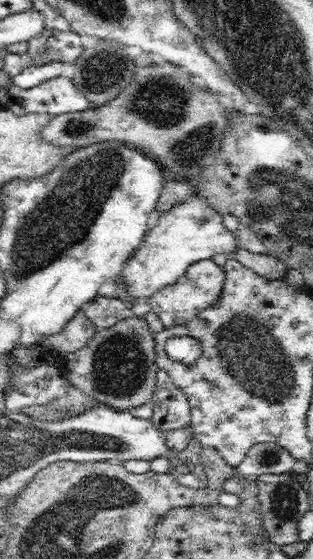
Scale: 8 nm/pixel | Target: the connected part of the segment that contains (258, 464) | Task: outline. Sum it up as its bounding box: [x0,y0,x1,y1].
[234,442,296,478]

